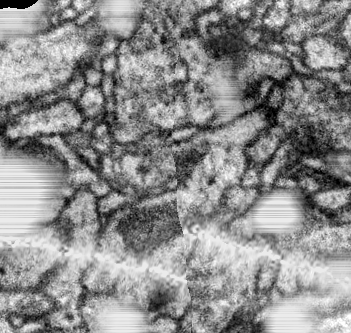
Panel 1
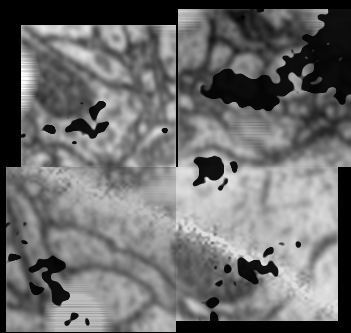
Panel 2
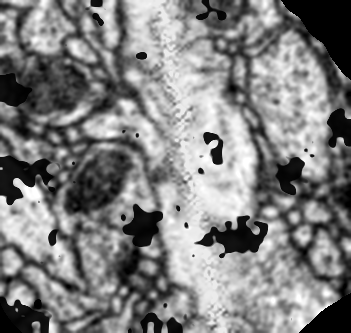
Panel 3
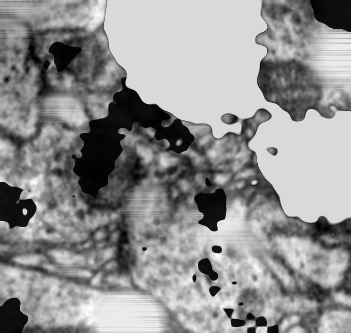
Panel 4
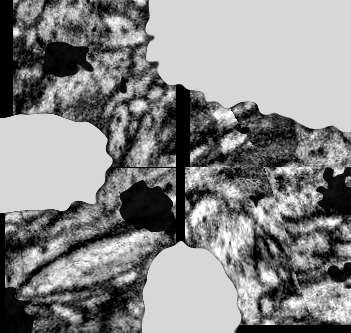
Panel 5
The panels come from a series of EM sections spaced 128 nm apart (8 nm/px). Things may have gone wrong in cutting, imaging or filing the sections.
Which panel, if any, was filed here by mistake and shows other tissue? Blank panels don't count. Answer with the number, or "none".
2

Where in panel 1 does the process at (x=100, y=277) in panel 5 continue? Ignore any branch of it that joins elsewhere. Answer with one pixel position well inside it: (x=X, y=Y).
(x=171, y=234)

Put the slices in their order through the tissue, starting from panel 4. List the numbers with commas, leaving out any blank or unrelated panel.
4, 5, 3, 1

